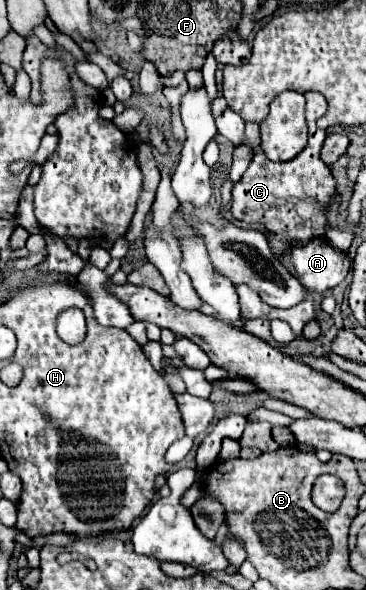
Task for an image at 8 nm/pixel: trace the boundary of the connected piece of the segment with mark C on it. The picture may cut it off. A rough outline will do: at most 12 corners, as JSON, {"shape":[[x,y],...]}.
{"shape":[[306,92],[308,144],[288,162],[256,148],[232,216],[262,222],[278,256],[324,236],[336,182],[320,158],[326,98]]}

